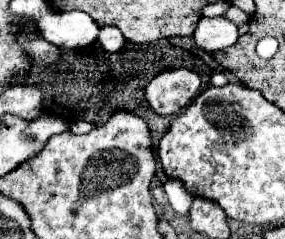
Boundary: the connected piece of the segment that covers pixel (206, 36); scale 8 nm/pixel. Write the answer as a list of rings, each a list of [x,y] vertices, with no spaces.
[[[225,16],[201,18],[193,34],[195,44],[205,52],[217,52],[229,48],[237,42],[237,38],[239,38],[237,24]]]

